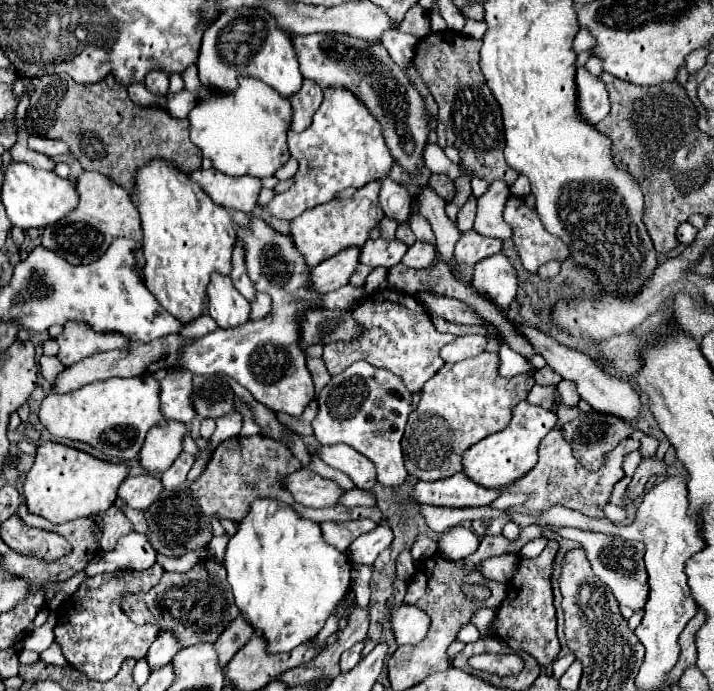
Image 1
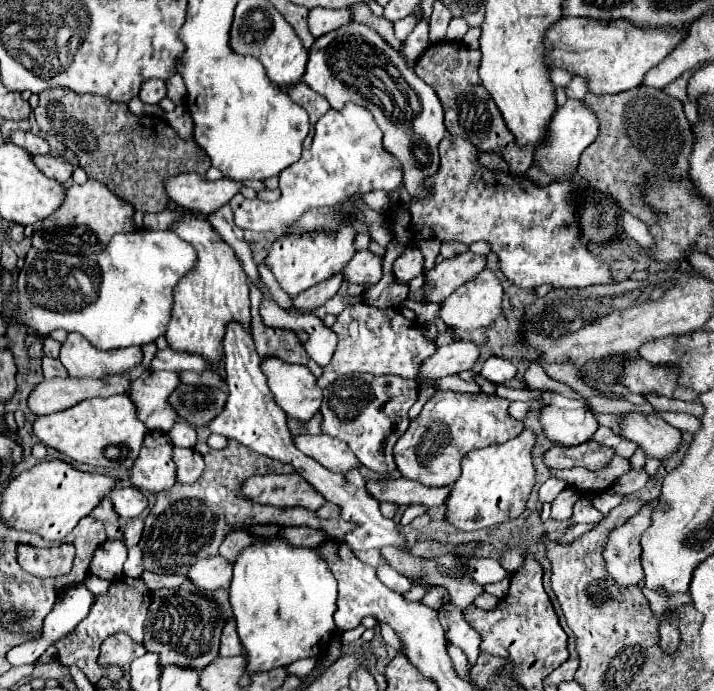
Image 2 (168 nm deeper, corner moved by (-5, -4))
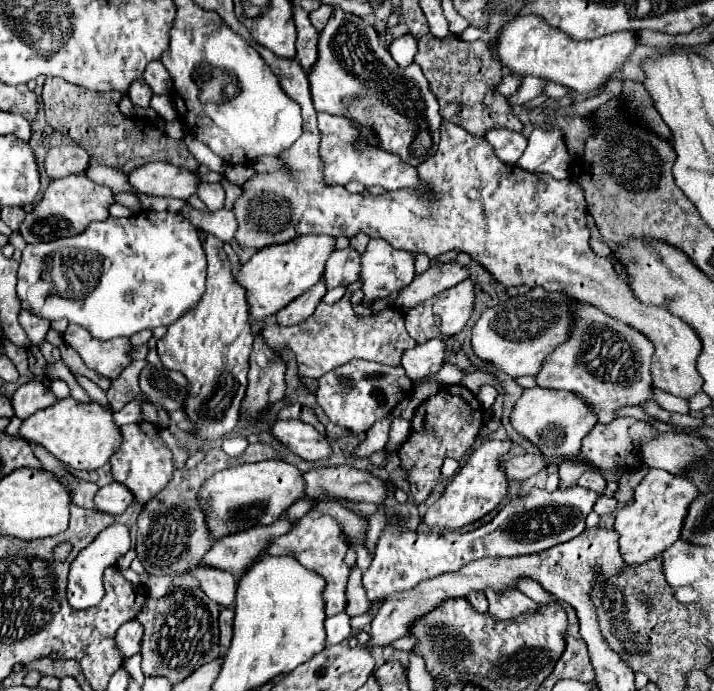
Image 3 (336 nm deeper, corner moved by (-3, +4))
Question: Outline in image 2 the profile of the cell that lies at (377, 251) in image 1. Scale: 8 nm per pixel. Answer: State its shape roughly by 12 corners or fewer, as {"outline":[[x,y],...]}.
{"outline":[[358,250],[342,274],[352,284],[376,284],[382,256]]}

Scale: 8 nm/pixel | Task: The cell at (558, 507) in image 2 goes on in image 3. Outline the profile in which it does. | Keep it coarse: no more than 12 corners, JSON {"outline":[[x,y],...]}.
{"outline":[[524,390],[510,424],[542,456],[558,458],[562,488],[586,472],[576,464],[594,428],[572,392]]}

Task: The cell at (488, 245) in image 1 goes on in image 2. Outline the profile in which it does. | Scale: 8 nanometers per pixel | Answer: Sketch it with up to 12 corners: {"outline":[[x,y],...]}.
{"outline":[[472,252],[442,260],[426,272],[428,302],[444,302],[476,278],[486,256]]}

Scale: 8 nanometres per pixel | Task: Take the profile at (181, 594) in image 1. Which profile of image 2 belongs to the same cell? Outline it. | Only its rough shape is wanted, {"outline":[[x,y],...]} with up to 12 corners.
{"outline":[[228,590],[152,592],[144,648],[204,668],[232,618]]}

